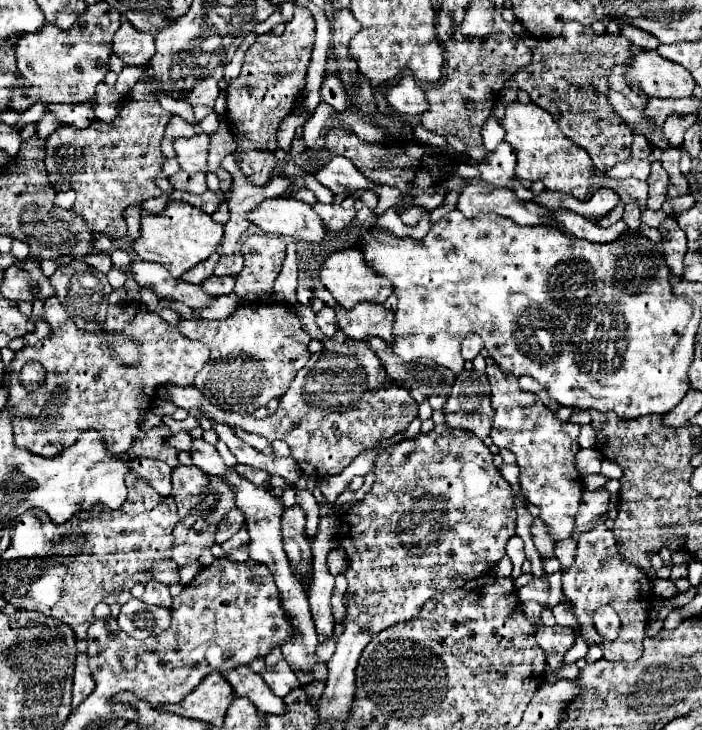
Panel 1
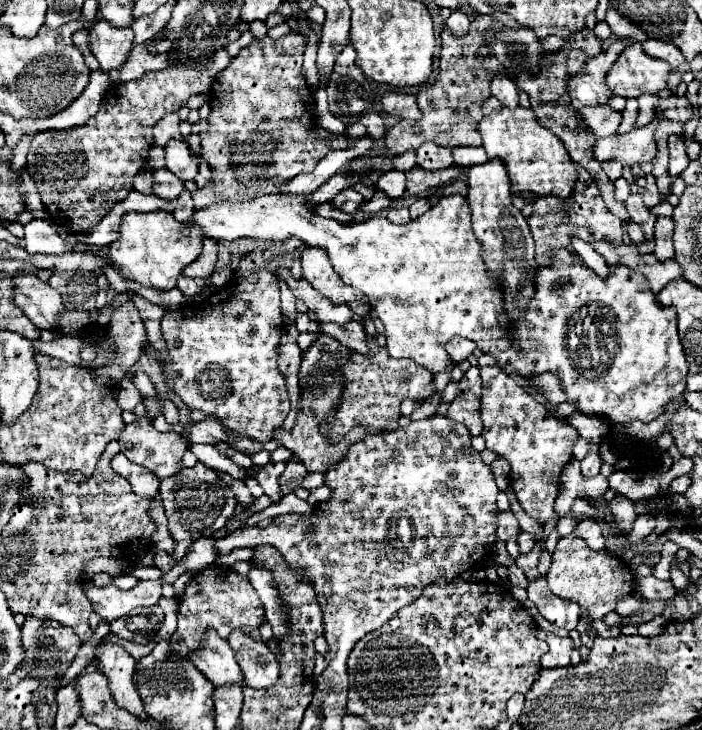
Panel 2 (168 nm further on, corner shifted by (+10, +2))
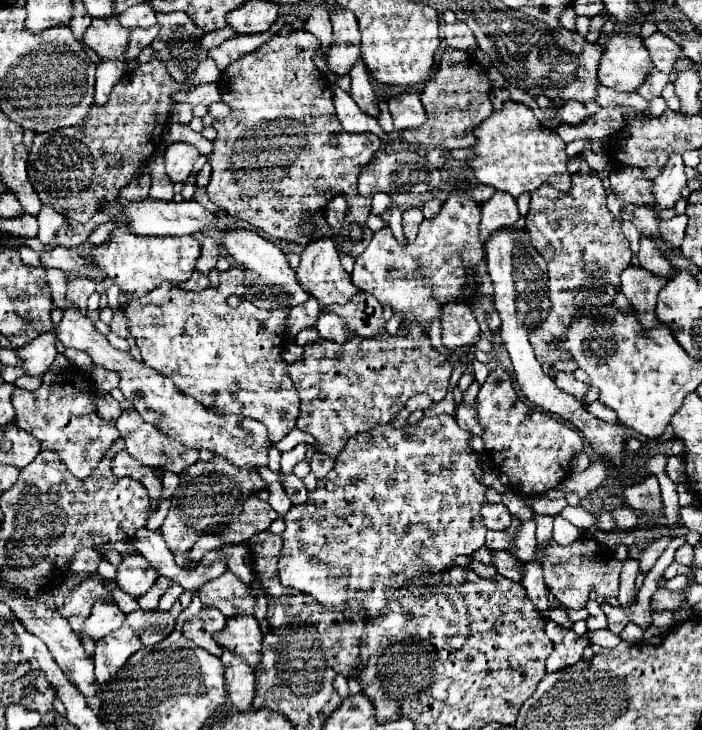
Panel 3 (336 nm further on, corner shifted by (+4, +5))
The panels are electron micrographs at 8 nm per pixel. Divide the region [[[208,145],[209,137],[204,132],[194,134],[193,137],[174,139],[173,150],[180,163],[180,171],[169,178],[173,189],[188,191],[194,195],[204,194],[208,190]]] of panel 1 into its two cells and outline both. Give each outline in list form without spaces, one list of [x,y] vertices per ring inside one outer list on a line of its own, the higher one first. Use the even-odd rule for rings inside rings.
[[[207,133],[194,134],[193,137],[174,139],[173,150],[180,163],[180,170],[190,173],[208,174],[209,137]]]
[[[178,171],[178,173],[172,175],[169,178],[172,183],[173,189],[180,189],[180,191],[188,191],[188,193],[194,193],[194,195],[204,194],[208,190],[206,177],[207,174],[203,173],[190,173],[187,171]]]

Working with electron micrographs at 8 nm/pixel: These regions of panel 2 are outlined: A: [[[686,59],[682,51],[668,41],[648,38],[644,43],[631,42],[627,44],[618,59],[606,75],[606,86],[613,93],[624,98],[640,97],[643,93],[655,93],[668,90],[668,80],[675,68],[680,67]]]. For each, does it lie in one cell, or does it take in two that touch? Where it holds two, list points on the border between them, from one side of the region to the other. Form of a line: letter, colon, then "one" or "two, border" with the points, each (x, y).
A: two, border (641, 43), (641, 47), (647, 53), (666, 60), (674, 68)

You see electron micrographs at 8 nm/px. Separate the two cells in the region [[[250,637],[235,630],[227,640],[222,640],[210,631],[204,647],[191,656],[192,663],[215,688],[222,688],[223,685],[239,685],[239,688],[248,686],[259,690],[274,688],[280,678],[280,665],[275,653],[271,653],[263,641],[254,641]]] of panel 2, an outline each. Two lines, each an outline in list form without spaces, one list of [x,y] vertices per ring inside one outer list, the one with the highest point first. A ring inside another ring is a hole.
[[[235,630],[227,638],[245,677],[245,686],[259,690],[274,688],[280,678],[280,665],[275,653],[271,653],[263,641],[254,641],[250,637]]]
[[[209,632],[204,647],[194,652],[191,660],[215,688],[222,688],[223,685],[245,687],[245,677],[235,659],[234,650],[228,640],[222,640],[215,632]]]

